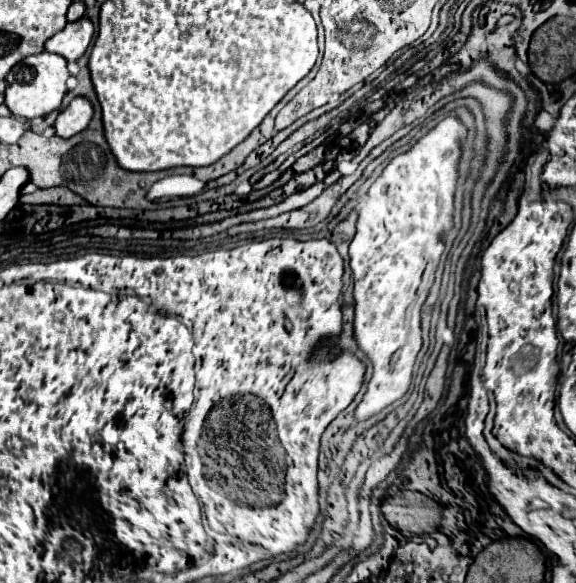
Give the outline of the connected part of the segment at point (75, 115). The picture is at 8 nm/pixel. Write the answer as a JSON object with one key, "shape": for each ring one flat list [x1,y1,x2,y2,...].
{"shape":[[76,97,56,119,54,129,58,137,70,139,72,135,80,133,82,129,86,129,86,125,92,119,92,105,88,99,84,97]]}

